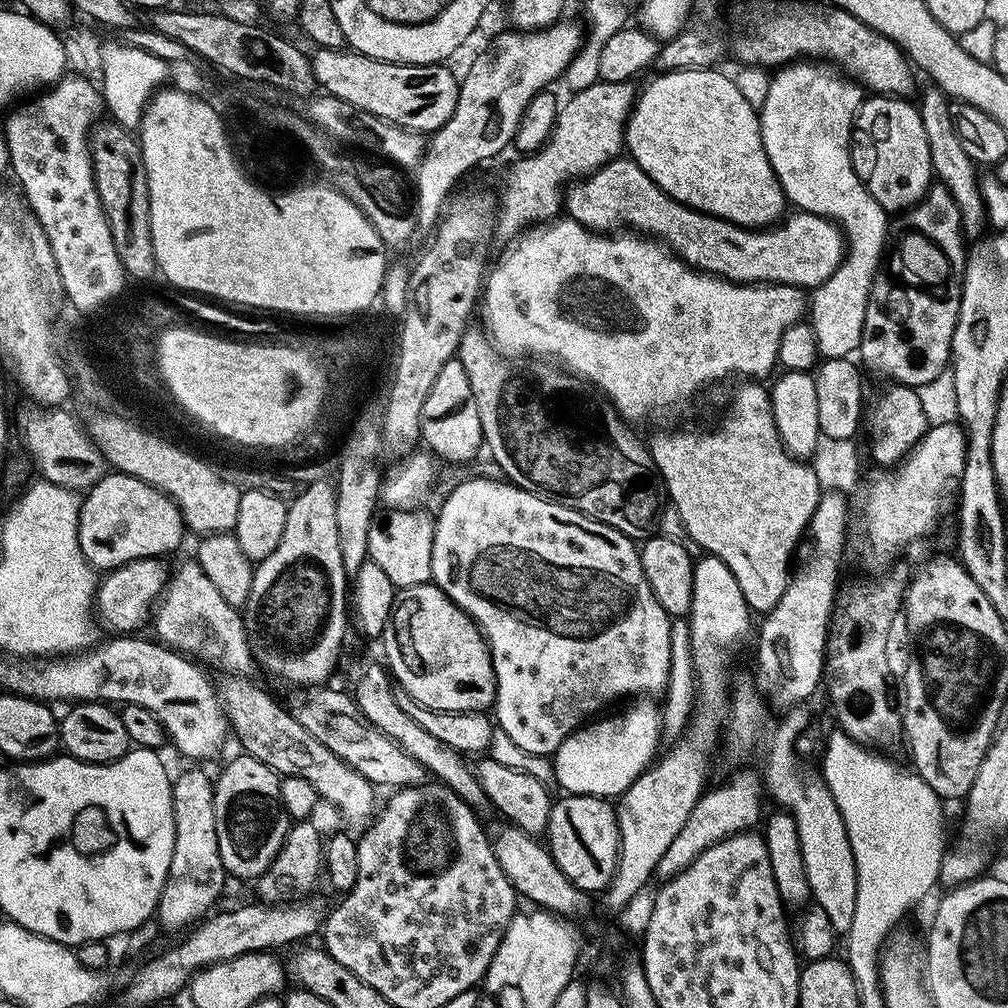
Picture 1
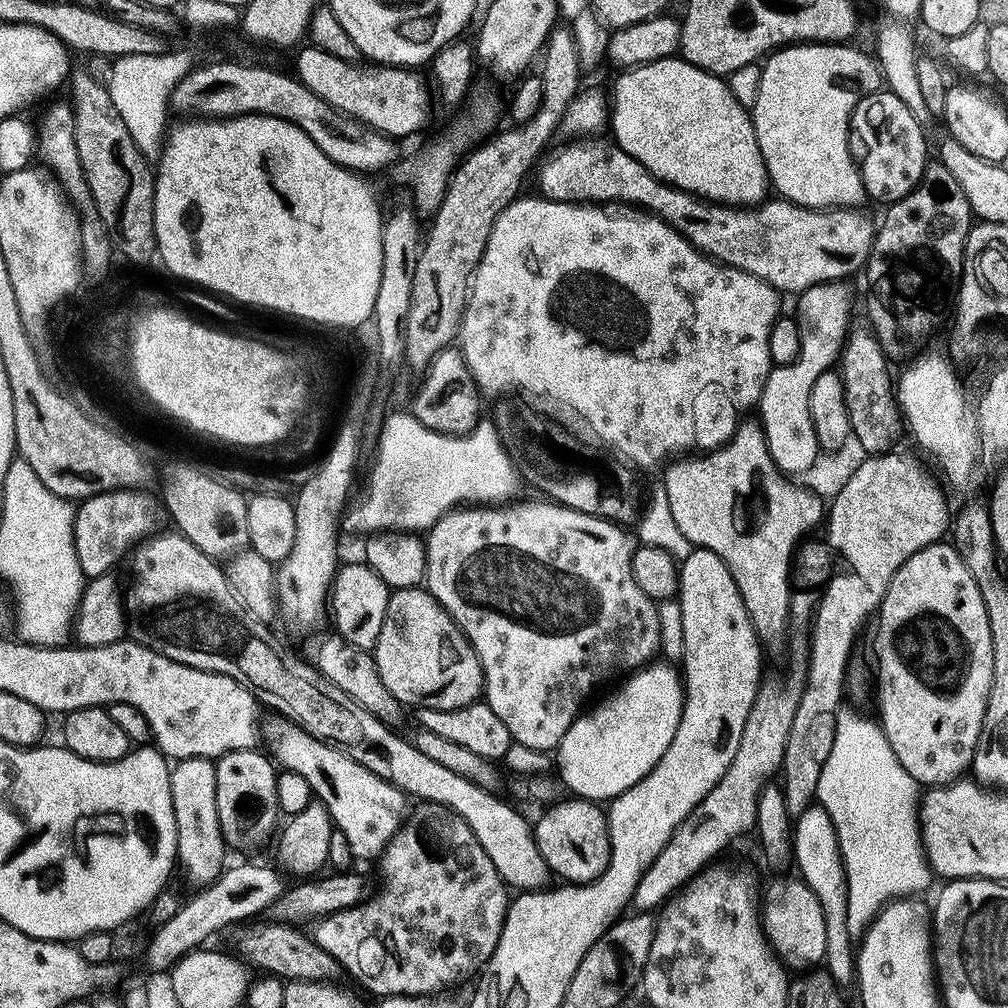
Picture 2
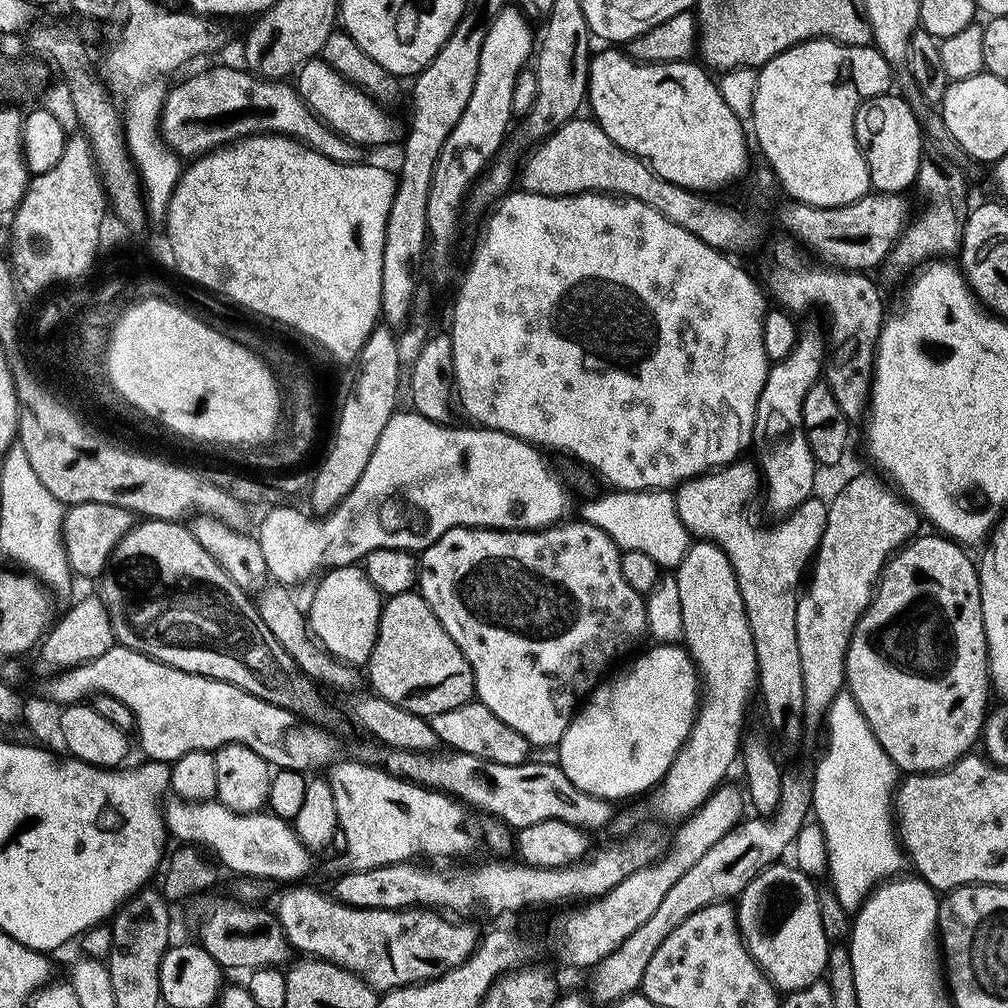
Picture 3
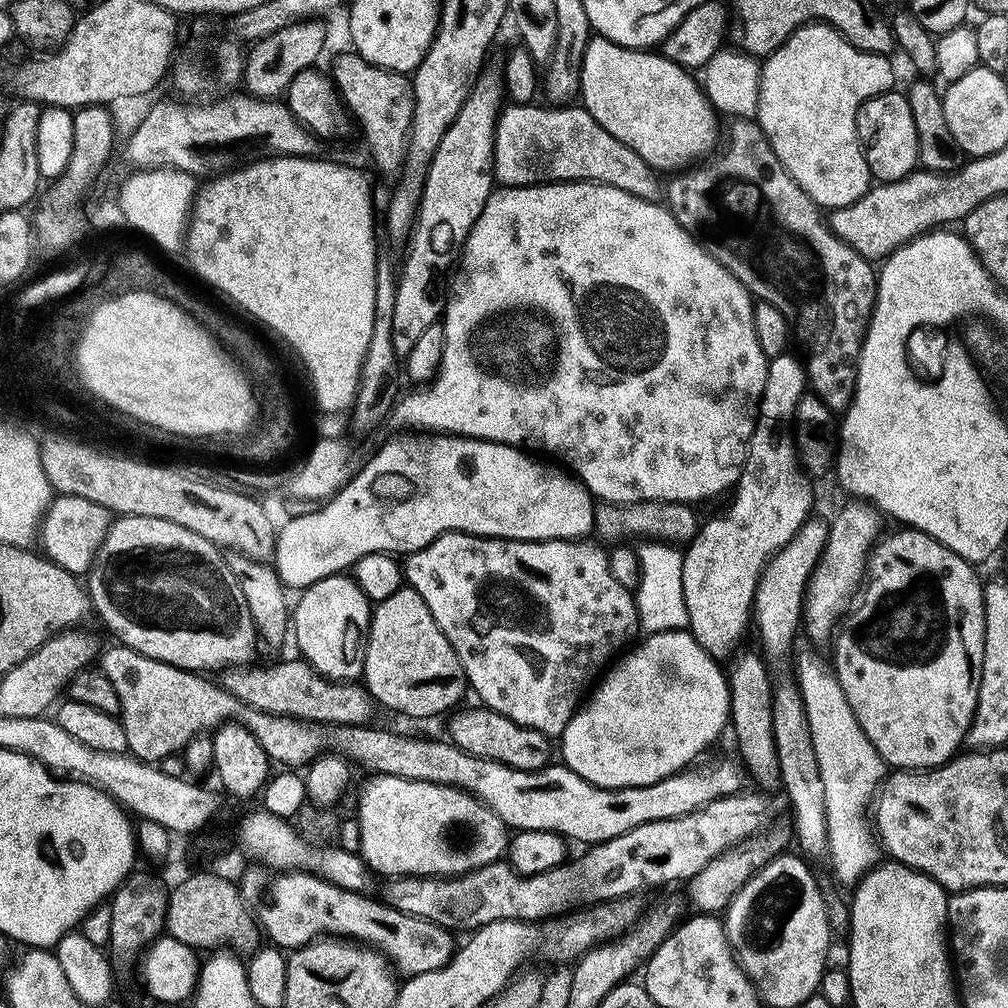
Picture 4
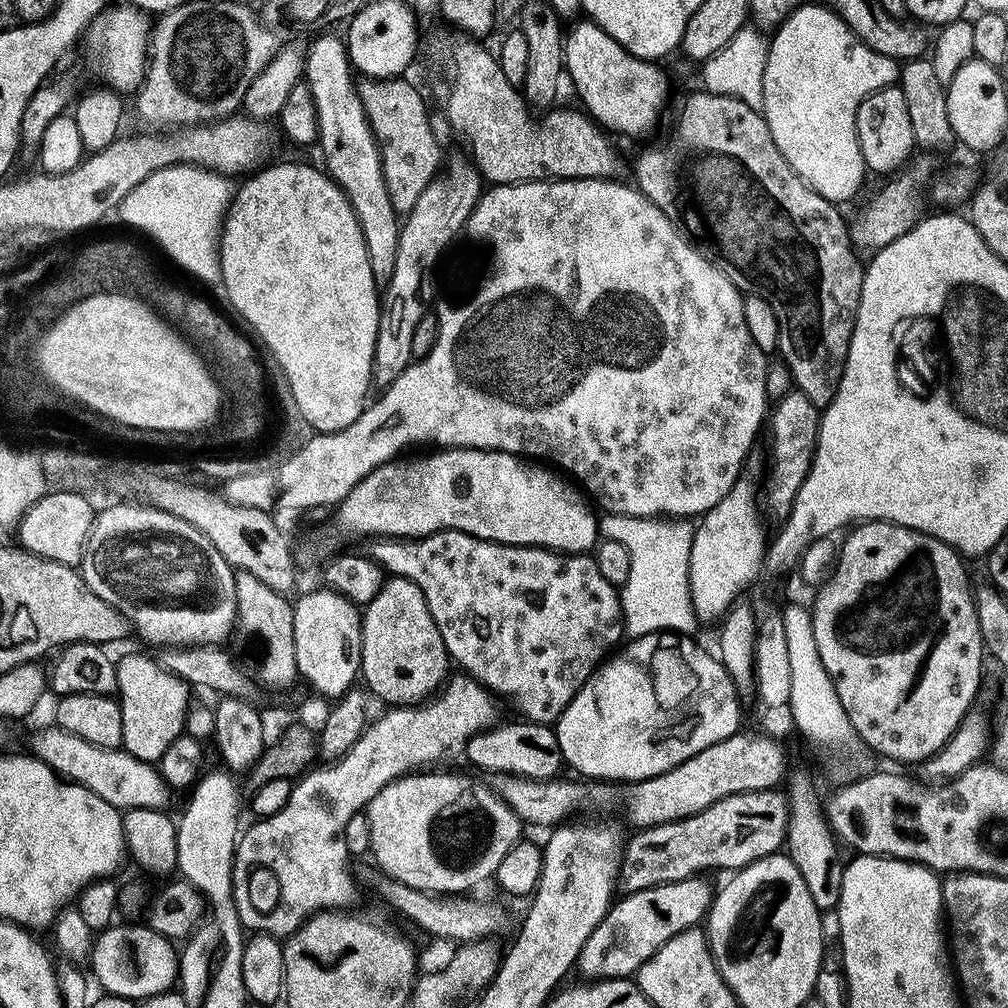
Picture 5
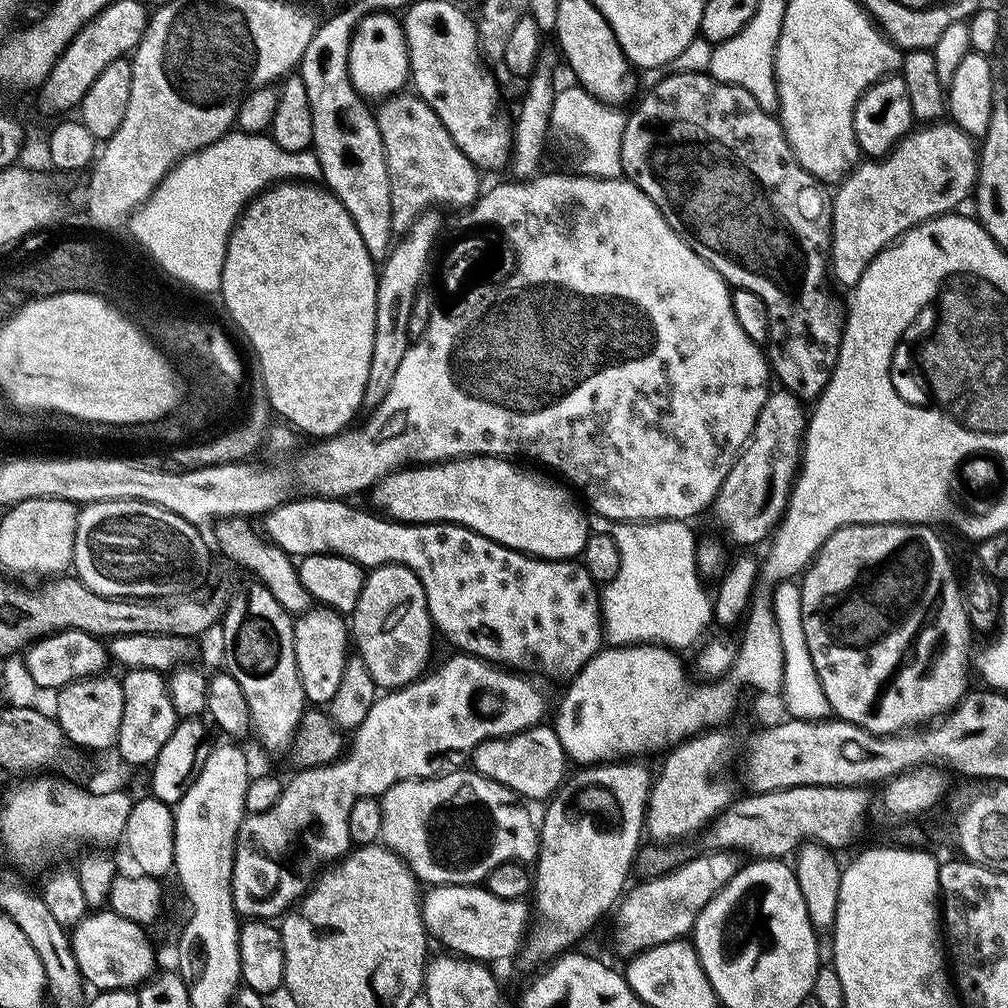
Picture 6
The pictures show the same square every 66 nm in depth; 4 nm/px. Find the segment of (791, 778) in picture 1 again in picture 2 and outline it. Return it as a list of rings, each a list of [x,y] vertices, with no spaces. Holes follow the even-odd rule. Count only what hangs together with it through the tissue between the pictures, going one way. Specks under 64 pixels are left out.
[[[811,806],[794,824],[794,868],[797,868],[799,879],[818,898],[826,918],[826,954],[822,961],[823,967],[834,978],[836,984],[855,985],[858,952],[850,930],[846,926],[848,883],[846,870],[842,862],[842,854],[838,846],[838,834],[834,830],[834,822],[830,822],[830,814],[819,806]]]

